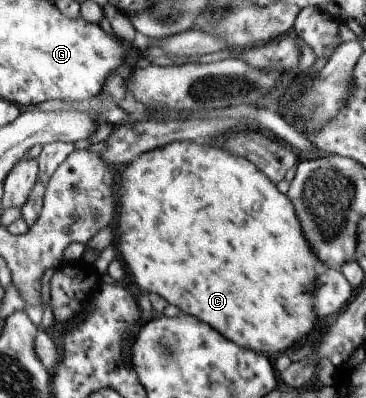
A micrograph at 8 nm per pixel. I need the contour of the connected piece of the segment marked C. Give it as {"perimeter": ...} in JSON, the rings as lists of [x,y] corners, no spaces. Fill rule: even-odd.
{"perimeter":[[[179,142],[163,147],[159,151],[147,152],[128,163],[121,172],[118,188],[118,213],[115,217],[117,256],[123,258],[135,277],[135,282],[143,291],[157,293],[169,304],[178,308],[181,313],[197,315],[198,319],[216,328],[221,335],[233,340],[239,347],[267,354],[273,359],[275,355],[289,353],[295,343],[309,337],[317,323],[322,324],[316,312],[316,283],[322,270],[325,269],[322,259],[310,245],[304,232],[296,207],[288,194],[283,194],[272,179],[262,172],[252,161],[236,156],[221,147],[212,147],[202,142]]]}

